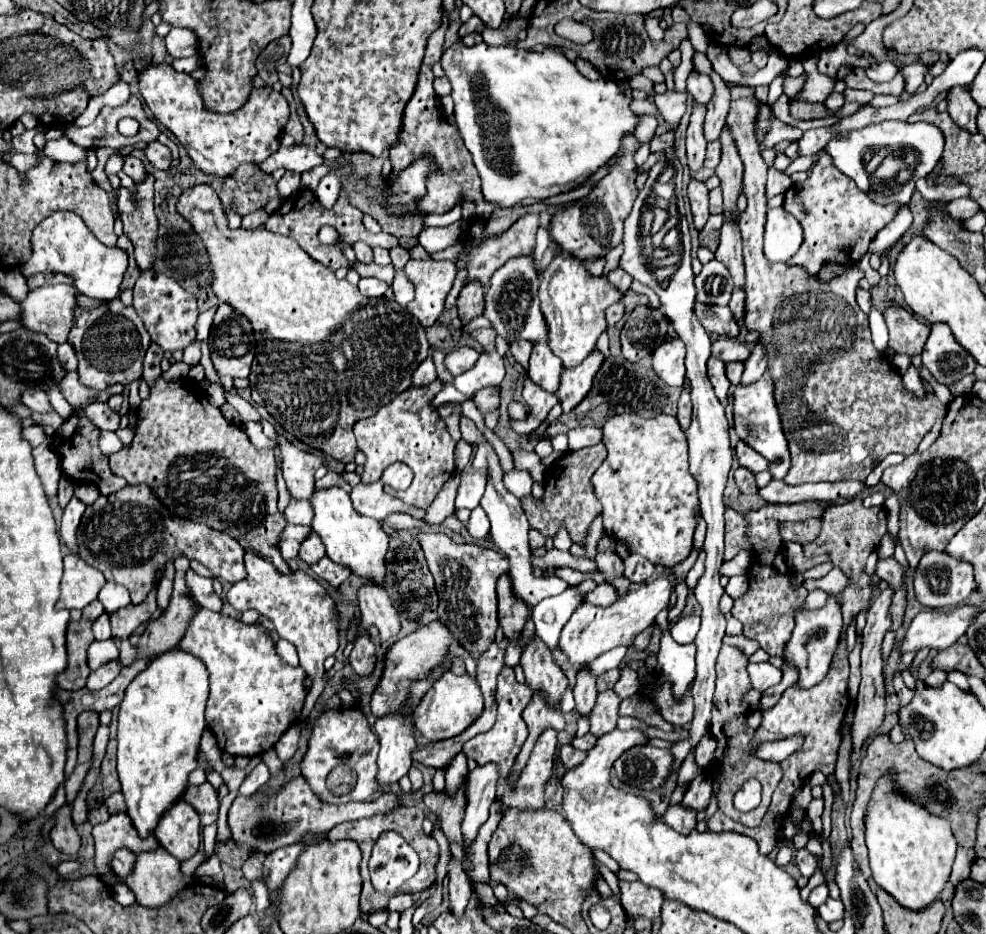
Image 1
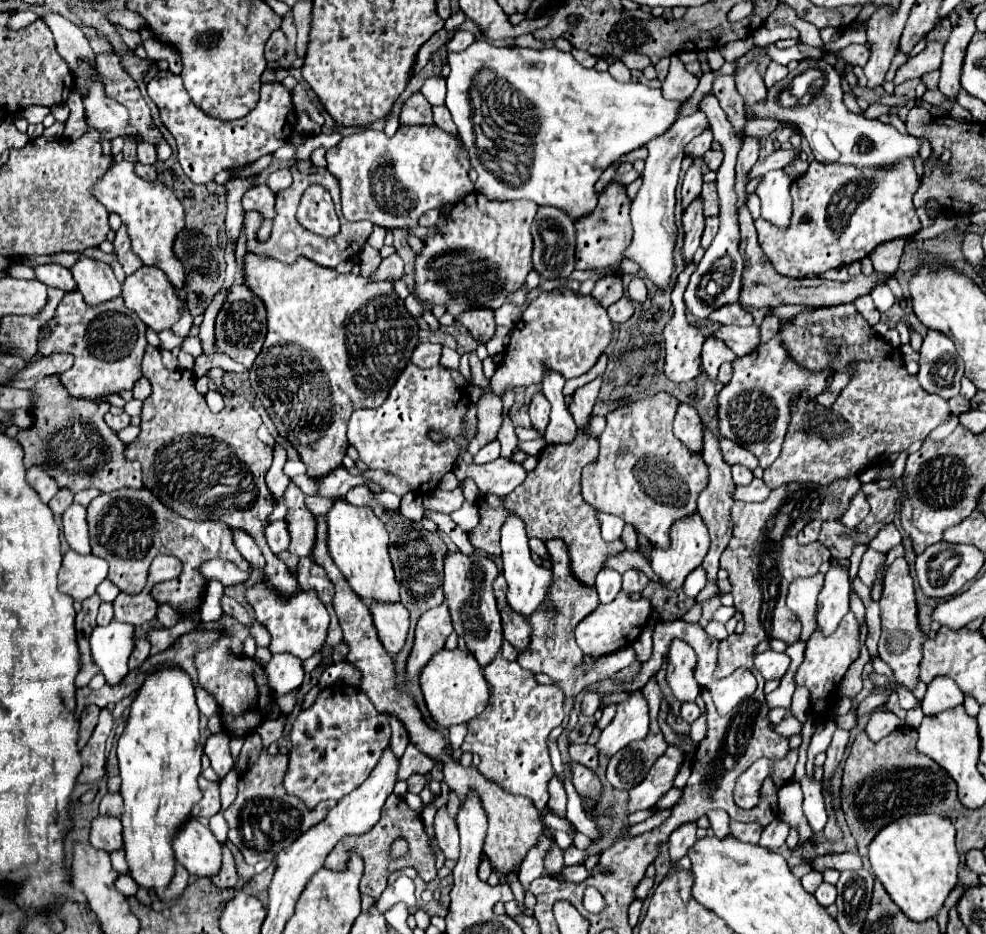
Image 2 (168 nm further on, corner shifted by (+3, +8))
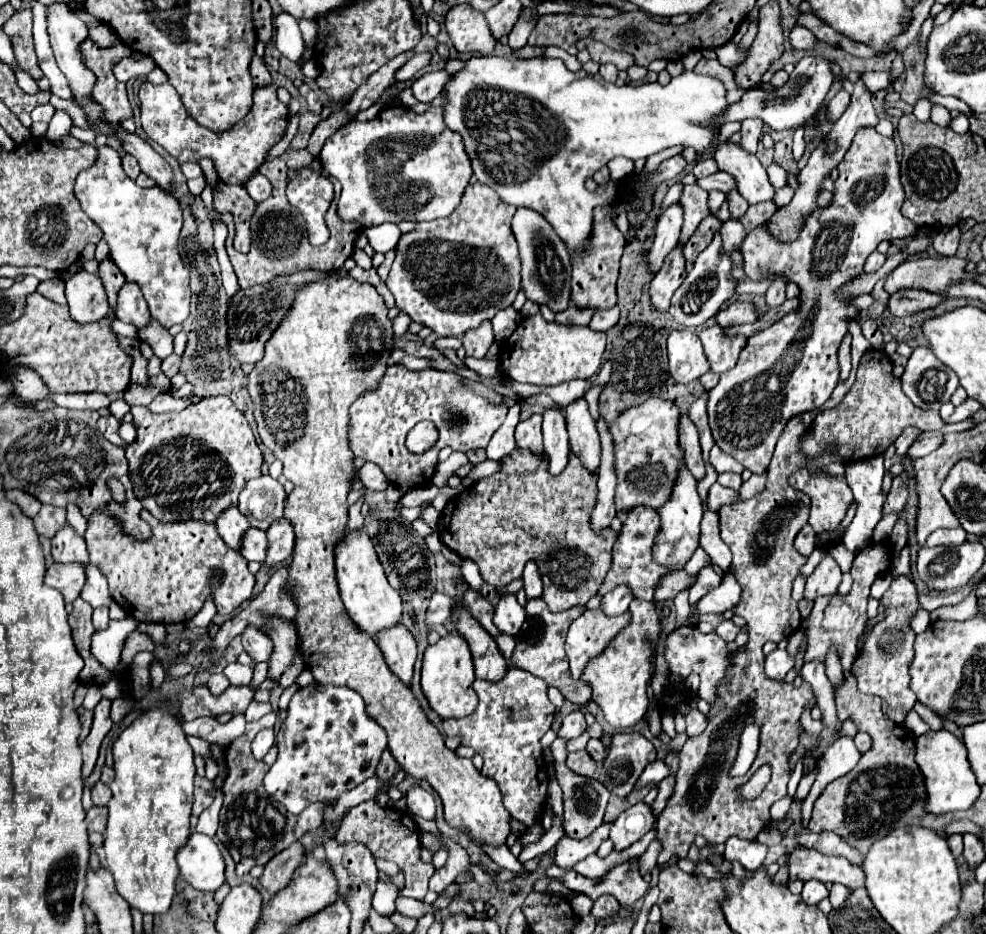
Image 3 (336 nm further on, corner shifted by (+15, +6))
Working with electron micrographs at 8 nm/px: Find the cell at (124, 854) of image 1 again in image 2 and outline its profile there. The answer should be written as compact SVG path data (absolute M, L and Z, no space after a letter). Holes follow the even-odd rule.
M97 816L91 826L91 844L97 850L113 852L123 848L123 836L121 836L121 822L111 816Z

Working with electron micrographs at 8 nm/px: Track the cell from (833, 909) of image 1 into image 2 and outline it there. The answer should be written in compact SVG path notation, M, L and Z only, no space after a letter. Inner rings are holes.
M823 882L823 884L817 888L815 898L817 898L817 902L819 902L823 908L827 908L827 906L835 904L837 890L835 890L835 886L833 886L833 884L825 884L825 882Z

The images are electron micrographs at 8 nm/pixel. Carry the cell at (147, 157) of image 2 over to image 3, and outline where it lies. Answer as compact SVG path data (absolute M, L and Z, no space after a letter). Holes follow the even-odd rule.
M129 154L123 156L123 170L125 170L125 174L127 174L131 180L135 180L135 178L141 174L139 162L137 162L133 156L129 156Z

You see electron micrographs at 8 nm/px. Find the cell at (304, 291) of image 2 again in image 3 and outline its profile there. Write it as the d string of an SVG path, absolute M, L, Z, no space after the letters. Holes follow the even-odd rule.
M329 276L321 282L313 282L297 290L293 308L289 316L275 330L271 340L265 346L265 358L257 362L249 378L249 394L255 404L255 420L259 426L259 436L267 448L283 462L283 476L289 478L295 488L287 498L285 520L291 522L295 532L295 554L289 564L289 592L297 602L297 618L291 620L297 626L301 638L301 654L305 654L305 666L311 670L315 682L319 684L337 684L353 688L365 700L367 716L373 718L389 738L389 750L397 760L399 768L413 776L415 780L427 780L431 788L439 794L445 810L445 822L455 828L469 828L475 836L483 838L489 844L505 844L509 828L509 812L503 806L499 786L491 778L483 778L481 772L473 766L471 760L459 758L453 750L445 746L441 732L431 724L423 708L419 706L413 692L389 670L383 660L381 648L375 640L353 626L351 618L341 606L337 594L337 578L333 574L333 550L341 542L341 534L347 528L347 494L351 482L359 476L353 464L353 452L349 450L349 406L365 392L373 390L379 378L387 370L389 352L393 348L391 320L387 318L387 306L377 294L375 286L367 282L357 282L351 276L337 278ZM371 322L381 328L381 340L371 344Z

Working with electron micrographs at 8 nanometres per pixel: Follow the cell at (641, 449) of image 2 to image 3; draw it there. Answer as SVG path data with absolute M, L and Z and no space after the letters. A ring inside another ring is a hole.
M649 398L643 404L625 410L615 424L611 424L615 444L615 468L617 468L617 510L631 510L635 506L651 506L659 510L671 494L677 466L683 458L683 450L677 440L679 408L663 398Z

